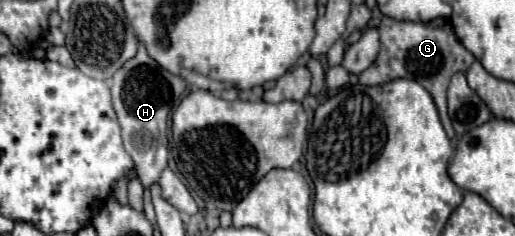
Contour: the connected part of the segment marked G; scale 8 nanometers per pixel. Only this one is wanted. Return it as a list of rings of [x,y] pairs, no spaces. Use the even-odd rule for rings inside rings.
[[[384,17],[380,27],[380,53],[372,67],[368,67],[364,73],[360,73],[362,85],[384,85],[394,79],[414,79],[418,81],[434,99],[442,125],[448,131],[448,137],[454,137],[452,123],[448,119],[446,111],[446,89],[448,81],[454,73],[466,71],[474,55],[458,41],[450,19],[434,19],[428,23],[414,23],[414,21],[396,21],[392,17]]]

